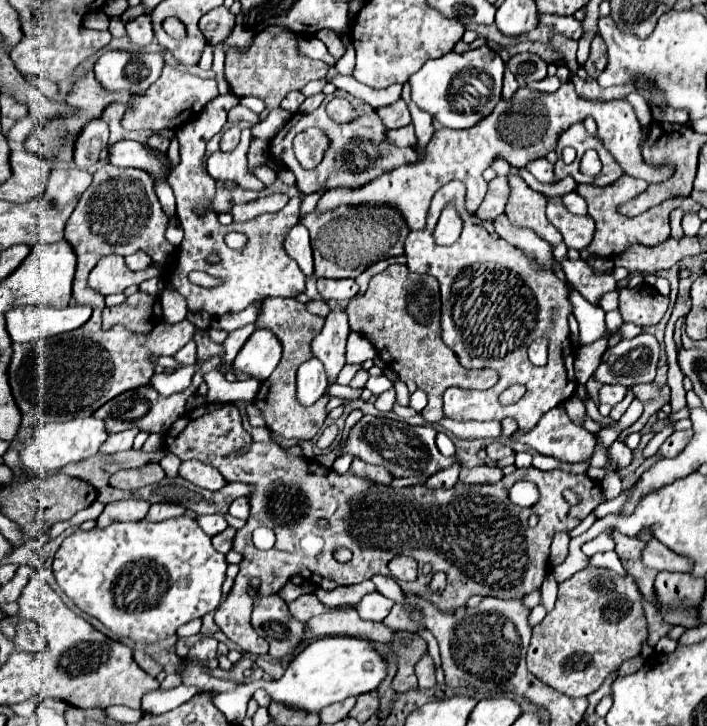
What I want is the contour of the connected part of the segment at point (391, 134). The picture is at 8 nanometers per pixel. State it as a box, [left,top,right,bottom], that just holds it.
[386,125,416,147]

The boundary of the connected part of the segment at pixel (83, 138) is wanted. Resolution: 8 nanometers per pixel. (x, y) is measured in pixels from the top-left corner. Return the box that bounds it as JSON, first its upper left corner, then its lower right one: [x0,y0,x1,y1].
[74,119,108,169]

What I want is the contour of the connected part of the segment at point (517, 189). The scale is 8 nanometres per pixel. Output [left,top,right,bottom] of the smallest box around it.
[506,175,562,247]

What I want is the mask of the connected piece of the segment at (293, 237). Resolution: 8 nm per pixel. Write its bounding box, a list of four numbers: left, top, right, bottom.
[284,223,314,277]

